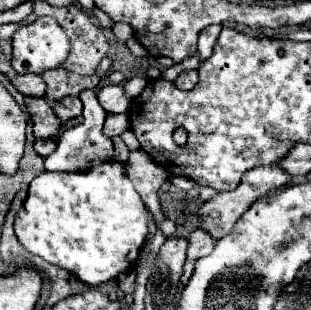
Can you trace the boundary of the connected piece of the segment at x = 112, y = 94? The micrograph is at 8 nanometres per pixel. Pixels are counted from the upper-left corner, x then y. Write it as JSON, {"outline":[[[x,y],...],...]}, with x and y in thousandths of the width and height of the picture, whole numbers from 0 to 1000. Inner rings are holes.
{"outline":[[[344,271],[318,290],[312,303],[318,316],[318,335],[350,361],[350,368],[395,368],[415,355],[415,316],[402,310],[395,284],[389,277],[363,277],[363,271]]]}

